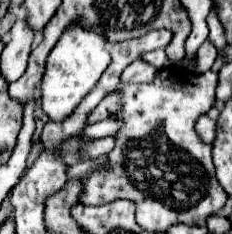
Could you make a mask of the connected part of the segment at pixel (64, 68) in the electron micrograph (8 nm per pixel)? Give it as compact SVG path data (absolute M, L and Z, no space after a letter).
M72 25L68 31L64 31L60 41L48 55L46 71L40 83L42 111L50 117L50 121L62 123L64 119L68 119L80 105L80 101L96 87L102 71L110 65L110 53L106 45L108 43L100 35L90 33L78 25Z

